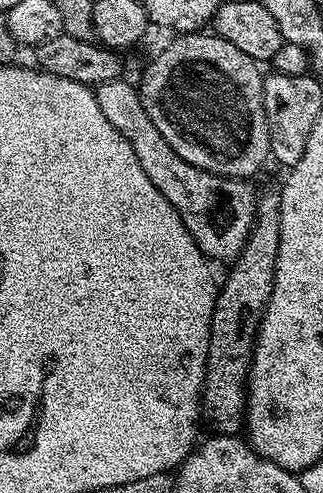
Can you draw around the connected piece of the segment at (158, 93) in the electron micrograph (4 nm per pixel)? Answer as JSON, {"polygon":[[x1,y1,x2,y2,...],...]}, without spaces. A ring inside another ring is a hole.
{"polygon":[[199,30,189,34,175,35,173,37,175,40,147,66,142,81,137,81,136,84,138,96,142,99,142,111,148,118,152,118,152,126,156,126,156,130,160,130,160,134,164,134,164,138,168,138,168,146,172,146,172,150,176,150,176,154,180,154,180,158,184,158,184,162,192,162,192,166,196,166,200,170,214,172,218,176,254,178,254,175,265,166,266,160,271,159,270,123,264,110,264,94,262,93,264,72,258,69,261,68,259,61,248,58,248,54,244,54,244,50,236,50,236,46,232,46,232,42,228,42,217,34,205,36,206,34,205,31]]}

